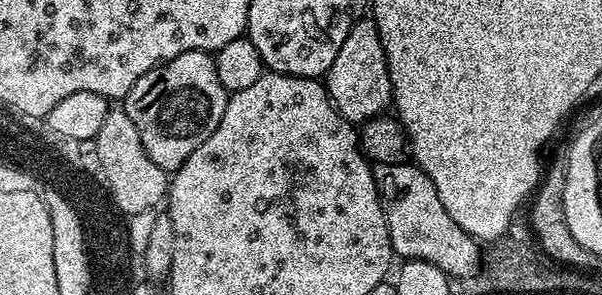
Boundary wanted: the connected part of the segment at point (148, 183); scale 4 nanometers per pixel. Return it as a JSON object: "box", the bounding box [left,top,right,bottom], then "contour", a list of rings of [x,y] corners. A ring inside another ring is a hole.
{"box":[92,109,168,216],"contour":[[[111,109],[108,117],[104,117],[104,125],[100,125],[100,133],[92,140],[92,147],[101,152],[100,175],[105,187],[129,216],[153,211],[157,203],[167,198],[168,175],[152,161],[144,149],[144,141],[140,141],[140,133],[136,133],[136,125],[132,125],[132,117],[128,117],[125,109]]]}

